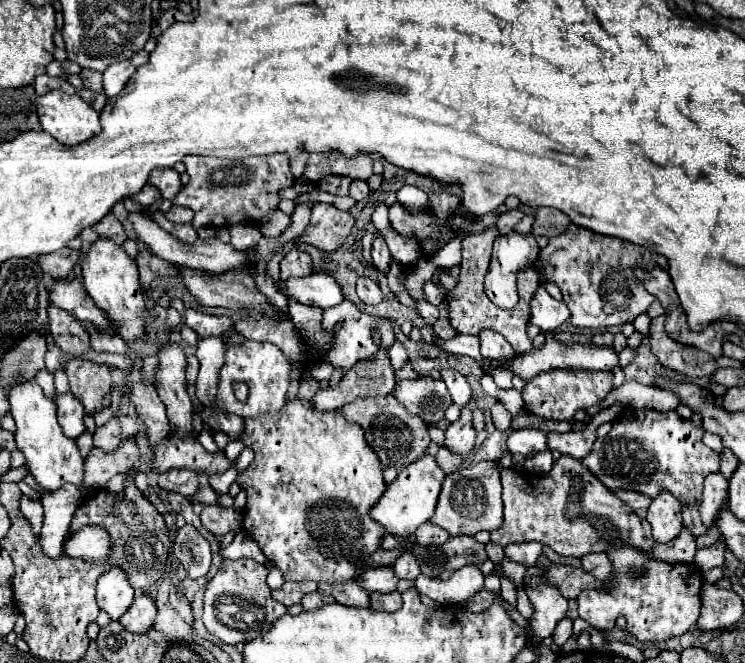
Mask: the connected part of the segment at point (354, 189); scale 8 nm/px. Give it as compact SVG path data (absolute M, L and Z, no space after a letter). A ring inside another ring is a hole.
M354 180L350 184L350 196L358 202L364 200L368 196L368 192L370 192L370 188L368 188L368 182L364 182L364 180Z

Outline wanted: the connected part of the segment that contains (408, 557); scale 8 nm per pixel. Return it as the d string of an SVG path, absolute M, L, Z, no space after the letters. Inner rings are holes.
M408 548L402 550L402 554L394 562L394 572L398 578L416 580L416 576L420 574L420 568L418 568L418 558L414 556L412 550L408 550Z

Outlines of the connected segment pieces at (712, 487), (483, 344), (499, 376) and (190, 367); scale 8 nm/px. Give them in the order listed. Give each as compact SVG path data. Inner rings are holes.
M714 472L704 480L702 504L699 507L700 518L704 526L712 526L714 514L720 508L720 500L726 498L726 492L728 492L728 482L722 478L720 472Z
M484 330L482 334L478 334L480 338L480 352L486 360L496 360L496 362L506 362L510 360L516 352L510 348L510 344L506 342L506 338L502 338L498 332L494 330Z
M496 369L492 371L494 382L504 390L512 388L513 372L511 370Z
M194 354L187 356L186 382L195 384L199 371L199 362Z

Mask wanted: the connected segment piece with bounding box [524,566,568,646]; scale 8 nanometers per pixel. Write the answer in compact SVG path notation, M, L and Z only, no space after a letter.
M538 566L526 570L524 586L536 610L530 620L532 634L534 634L534 640L530 642L530 646L534 646L534 644L540 644L542 638L550 636L556 628L556 622L560 622L566 616L568 600L558 592L558 588L550 588L550 584L546 584L544 570Z

